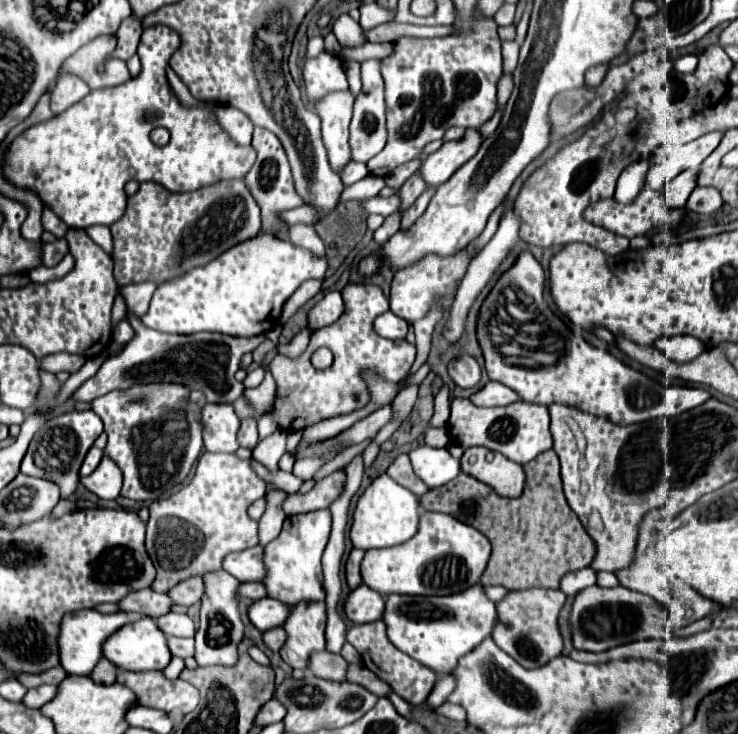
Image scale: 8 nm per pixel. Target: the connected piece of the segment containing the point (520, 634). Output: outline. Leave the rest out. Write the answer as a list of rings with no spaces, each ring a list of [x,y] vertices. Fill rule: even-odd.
[[[558,589],[508,591],[508,595],[496,603],[498,625],[492,631],[494,643],[526,669],[546,665],[550,659],[562,653],[562,637],[558,633],[556,619],[564,601],[566,595]]]

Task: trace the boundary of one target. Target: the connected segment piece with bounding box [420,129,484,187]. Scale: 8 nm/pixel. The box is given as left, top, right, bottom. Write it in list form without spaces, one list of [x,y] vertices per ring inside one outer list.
[[[466,129],[464,137],[458,141],[446,141],[436,153],[422,161],[420,173],[430,187],[442,185],[454,171],[458,171],[482,145],[482,135],[478,129]]]

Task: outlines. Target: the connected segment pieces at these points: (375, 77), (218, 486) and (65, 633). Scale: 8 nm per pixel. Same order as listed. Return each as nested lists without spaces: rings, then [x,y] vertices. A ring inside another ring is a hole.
[[[366,59],[362,61],[362,89],[354,101],[354,115],[350,121],[350,147],[352,161],[368,163],[380,149],[386,145],[386,105],[384,105],[384,81],[380,75],[380,61]]]
[[[204,453],[186,487],[148,507],[150,519],[144,545],[156,567],[152,589],[166,593],[186,577],[222,569],[222,559],[228,553],[258,545],[258,523],[248,517],[246,509],[264,493],[266,483],[252,471],[248,461],[236,459],[236,455]]]
[[[96,609],[92,611],[74,611],[72,615],[64,615],[60,623],[60,665],[70,673],[70,675],[90,675],[98,659],[102,657],[102,643],[112,635],[116,629],[120,629],[126,623],[138,621],[140,617],[146,615],[136,615],[136,613],[112,613],[112,615],[102,615]]]

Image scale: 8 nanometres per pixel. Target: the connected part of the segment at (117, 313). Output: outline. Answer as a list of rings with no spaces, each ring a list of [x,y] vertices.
[[[118,293],[112,307],[112,331],[116,329],[118,321],[122,321],[124,317],[126,317],[126,311],[124,311],[124,301],[122,301],[122,296]]]

